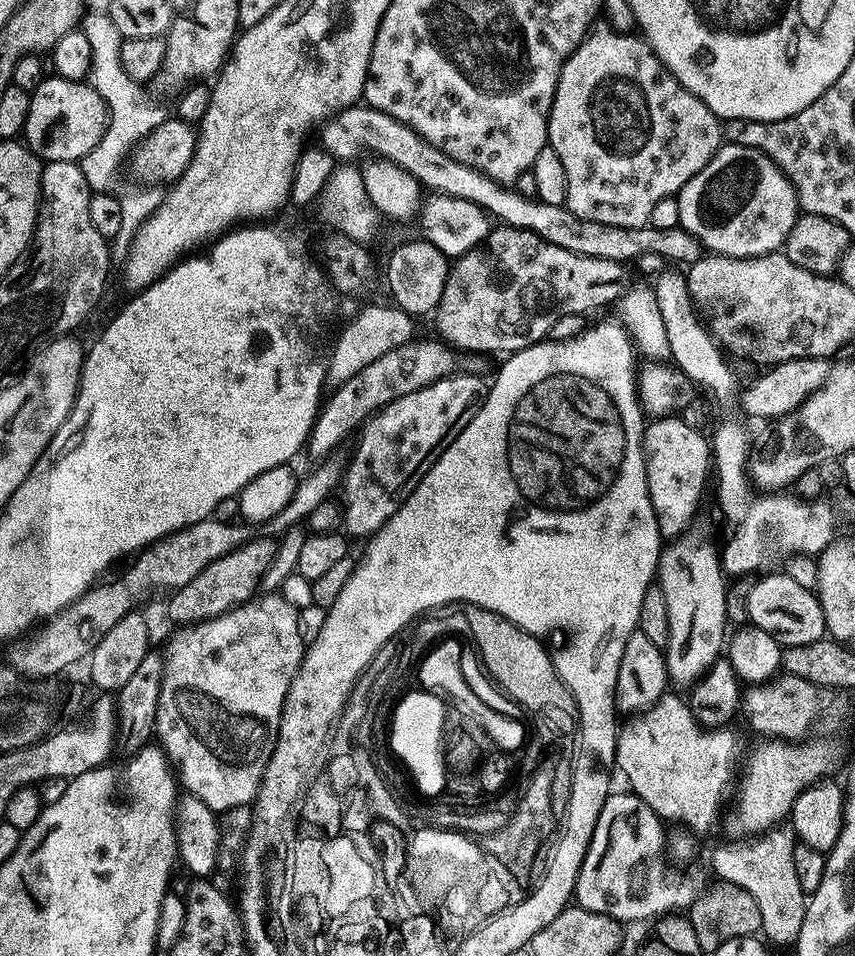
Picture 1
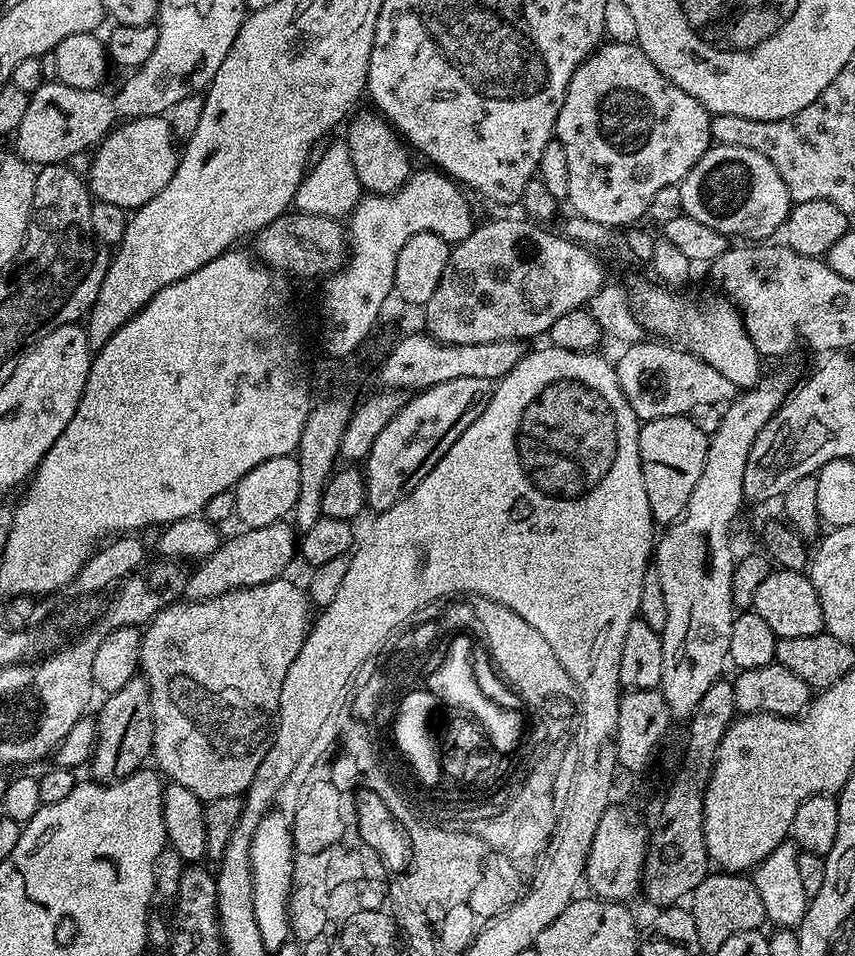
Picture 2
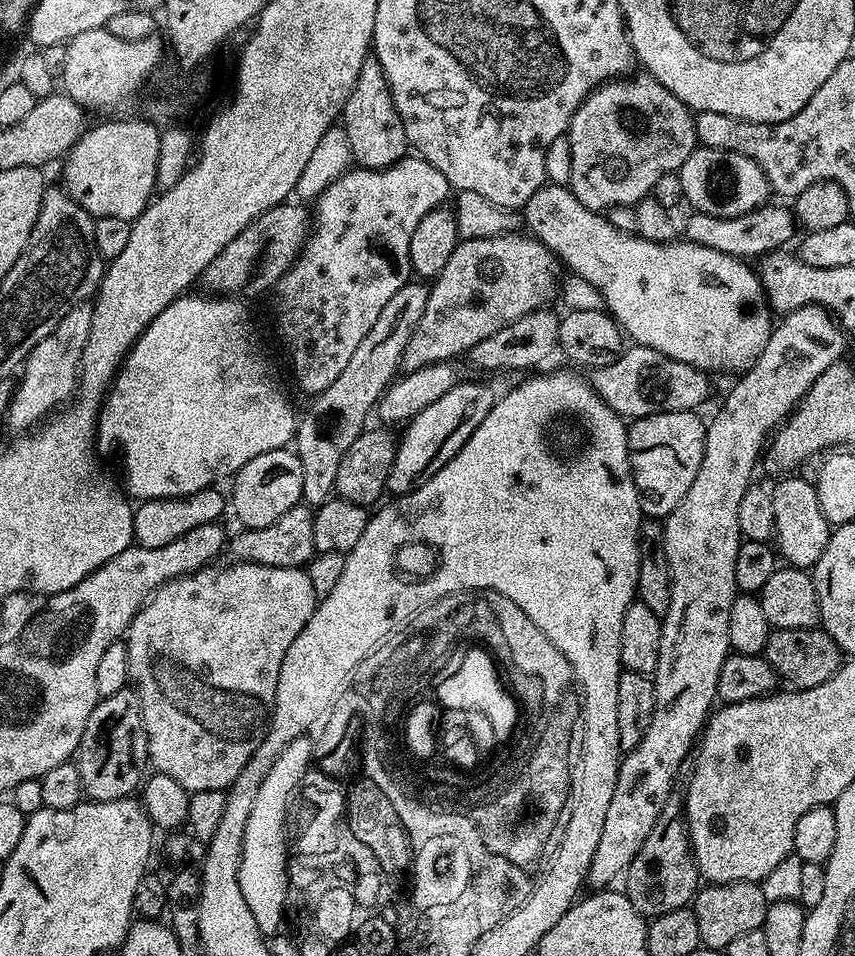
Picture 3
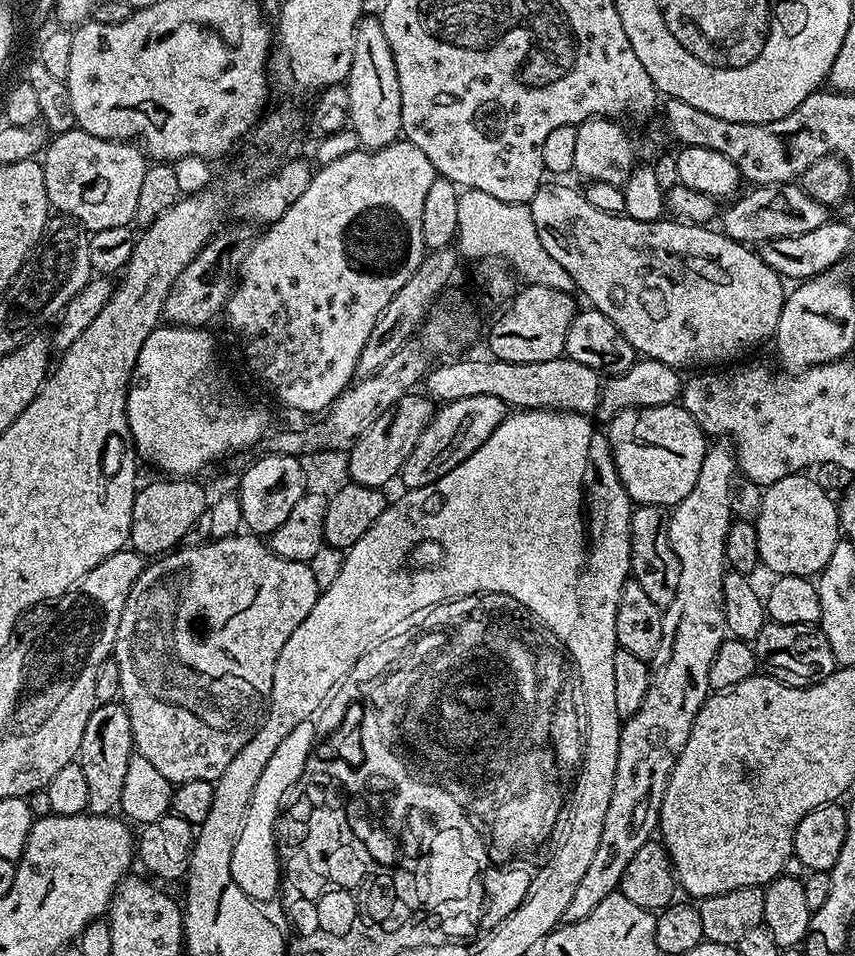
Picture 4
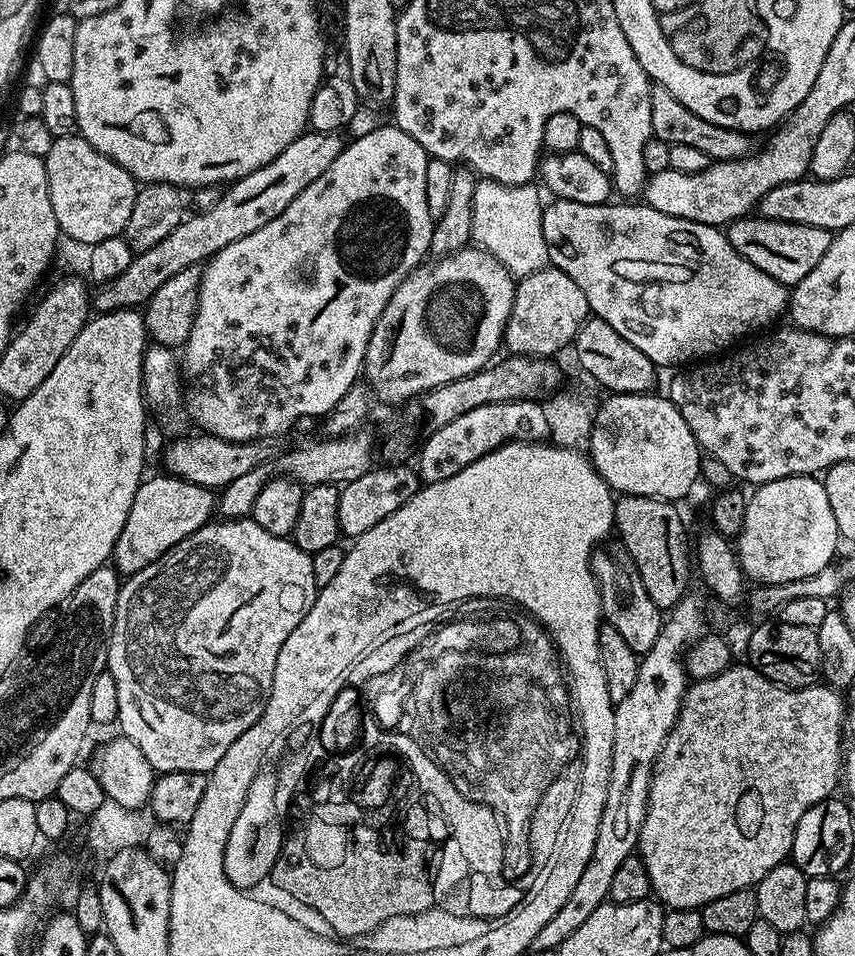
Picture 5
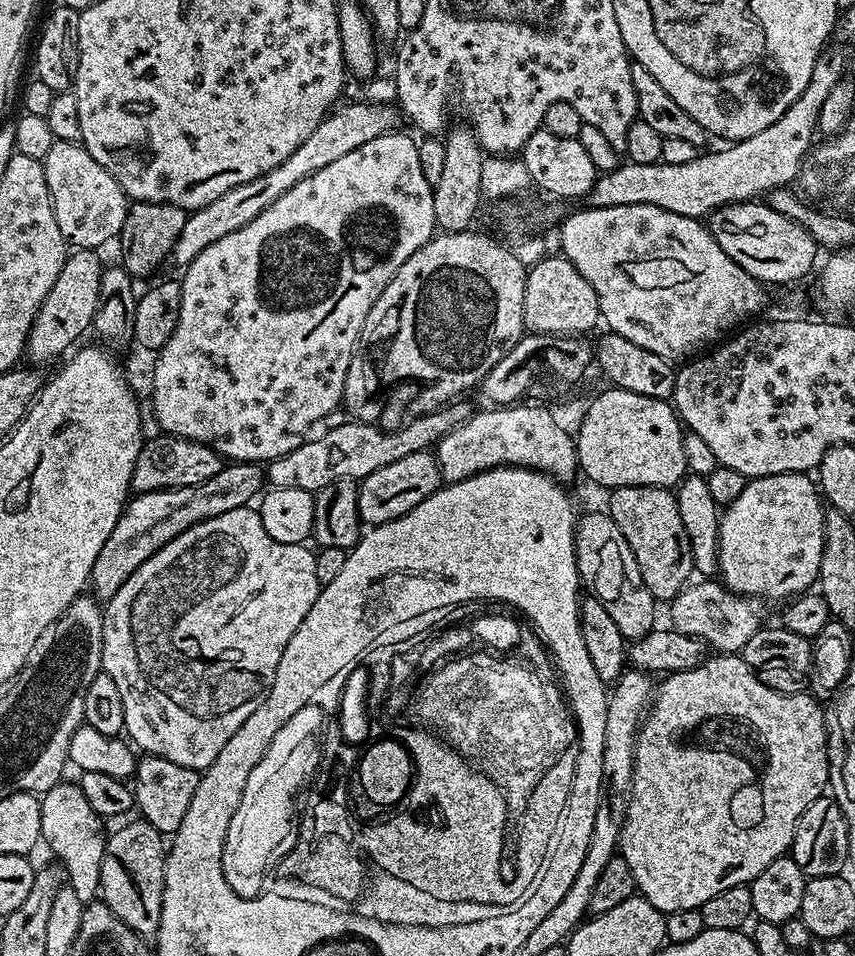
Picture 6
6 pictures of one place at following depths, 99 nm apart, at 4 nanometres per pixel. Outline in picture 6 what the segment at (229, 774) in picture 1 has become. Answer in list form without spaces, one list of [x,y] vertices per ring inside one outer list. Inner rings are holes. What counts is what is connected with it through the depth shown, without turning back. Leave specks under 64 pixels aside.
[[[255,507],[226,510],[226,514],[218,514],[218,518],[206,518],[166,542],[154,555],[146,558],[146,562],[142,562],[142,566],[138,566],[138,570],[126,578],[126,582],[122,582],[122,590],[118,590],[118,594],[114,594],[114,598],[110,598],[103,609],[100,667],[107,676],[114,678],[114,686],[118,686],[118,694],[122,694],[124,732],[141,753],[161,756],[170,762],[178,762],[178,766],[206,769],[215,762],[218,754],[224,752],[226,742],[230,742],[234,730],[238,730],[238,726],[242,726],[242,722],[246,722],[246,718],[250,718],[250,714],[262,706],[270,686],[274,686],[274,674],[278,674],[278,661],[282,659],[282,650],[286,650],[286,642],[294,638],[294,630],[302,626],[302,618],[310,614],[310,606],[314,606],[322,587],[316,573],[316,552],[308,547],[307,543],[274,542],[274,538],[266,534],[266,526],[262,526],[262,518]]]

